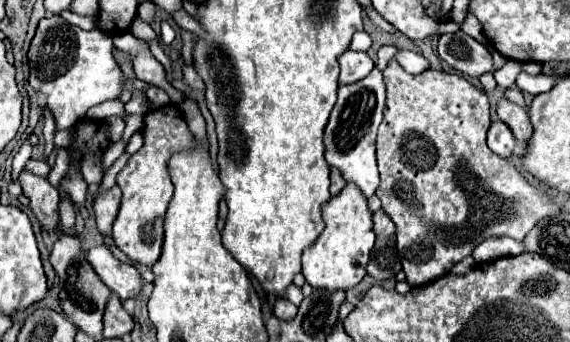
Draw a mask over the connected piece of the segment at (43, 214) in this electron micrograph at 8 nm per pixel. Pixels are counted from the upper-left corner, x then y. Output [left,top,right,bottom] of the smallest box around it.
[18,171,58,231]

